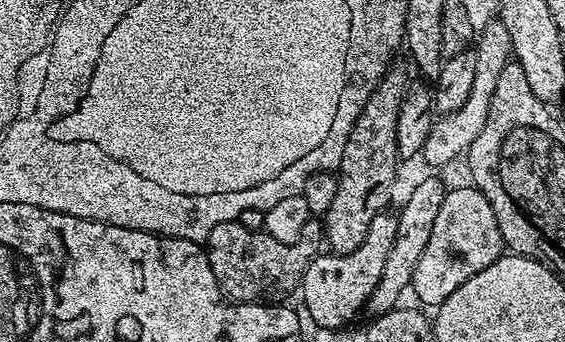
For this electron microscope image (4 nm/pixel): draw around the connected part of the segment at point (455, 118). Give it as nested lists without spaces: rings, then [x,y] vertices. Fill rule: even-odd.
[[[493,18],[482,32],[480,29],[475,40],[475,82],[471,86],[471,94],[467,94],[467,102],[463,102],[459,110],[438,115],[429,128],[421,156],[431,167],[441,168],[444,164],[451,163],[456,156],[464,157],[471,142],[479,138],[479,130],[483,130],[483,126],[486,125],[487,110],[490,109],[495,85],[499,82],[499,74],[511,62],[512,56],[511,34],[507,34],[507,26],[503,26],[499,18]]]

